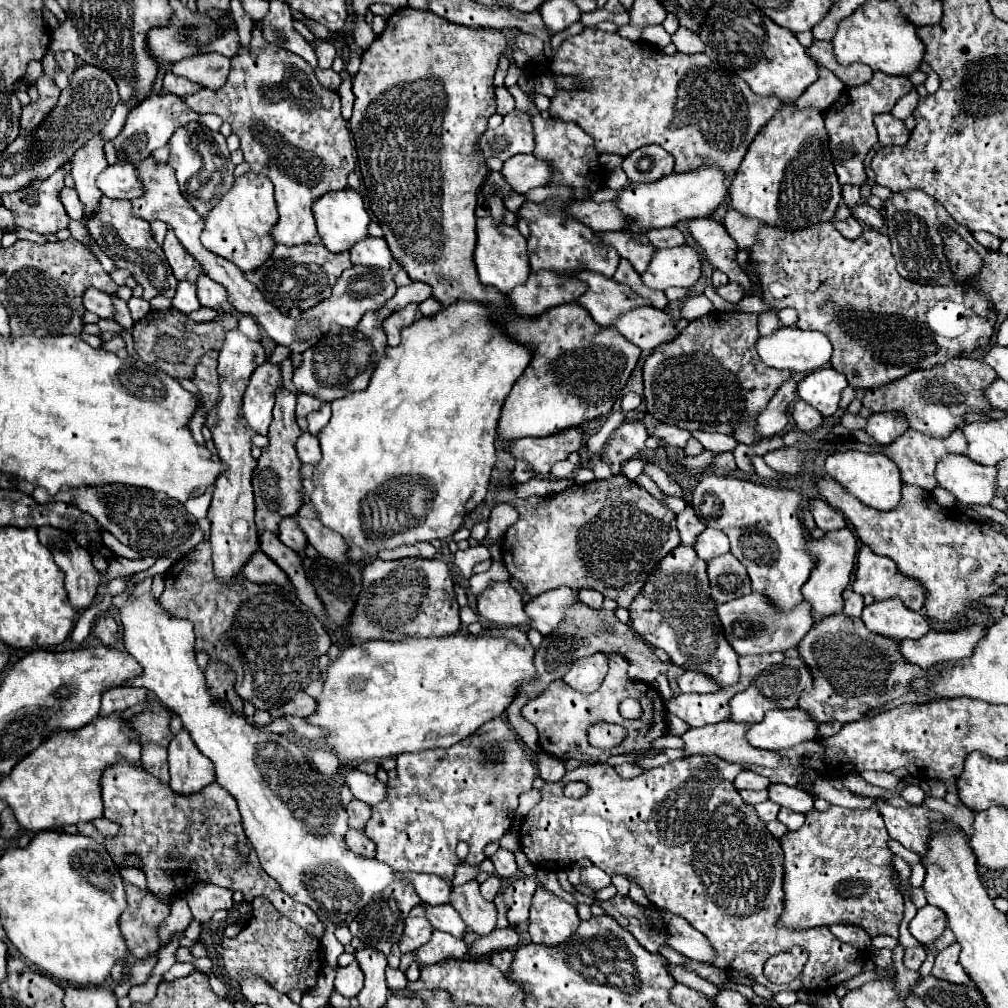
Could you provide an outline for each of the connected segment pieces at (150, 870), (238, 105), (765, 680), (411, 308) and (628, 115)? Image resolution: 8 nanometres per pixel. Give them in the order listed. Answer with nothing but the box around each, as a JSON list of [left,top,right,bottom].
[[102,763,326,935],[184,23,356,245],[730,657,812,723],[384,305,422,345],[550,27,782,175]]

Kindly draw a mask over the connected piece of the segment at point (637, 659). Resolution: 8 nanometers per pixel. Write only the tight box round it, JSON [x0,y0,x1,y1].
[506,601,686,753]

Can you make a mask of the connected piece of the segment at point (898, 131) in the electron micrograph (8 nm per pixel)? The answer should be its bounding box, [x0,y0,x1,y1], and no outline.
[874,113,910,145]

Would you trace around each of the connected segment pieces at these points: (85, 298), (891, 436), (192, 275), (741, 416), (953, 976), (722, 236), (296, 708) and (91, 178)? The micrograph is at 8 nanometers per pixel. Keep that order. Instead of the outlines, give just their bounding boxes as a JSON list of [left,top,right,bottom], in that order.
[[82,289,114,319],[866,411,908,445],[162,229,202,283],[644,311,792,445],[932,943,970,985],[688,217,750,291],[272,693,316,717],[70,135,108,219]]

